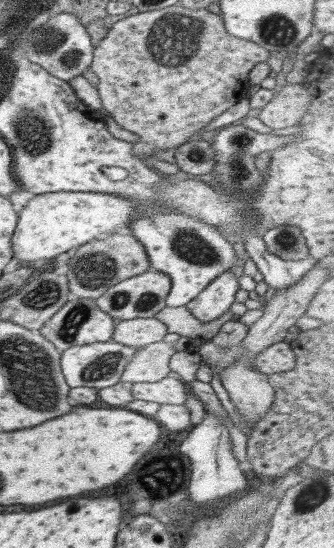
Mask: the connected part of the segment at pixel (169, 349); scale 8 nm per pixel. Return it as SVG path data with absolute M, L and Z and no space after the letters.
M163 340L138 347L130 363L122 372L120 381L154 383L164 379L172 374L168 362L174 353L176 353L174 344Z

